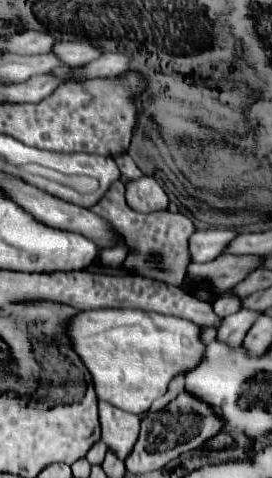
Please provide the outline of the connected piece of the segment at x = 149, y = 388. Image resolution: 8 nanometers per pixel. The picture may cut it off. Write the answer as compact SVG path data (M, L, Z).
M140 309L80 311L68 321L66 333L72 339L72 351L92 375L96 397L134 415L148 411L176 375L196 369L206 351L196 323Z

